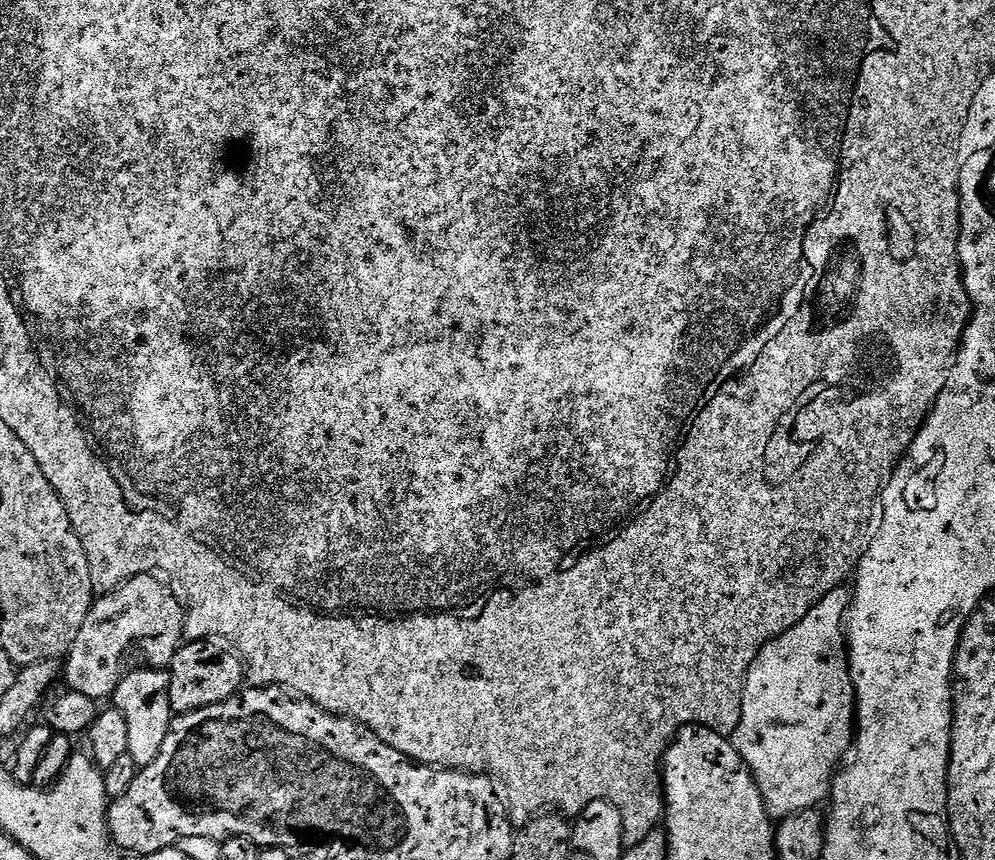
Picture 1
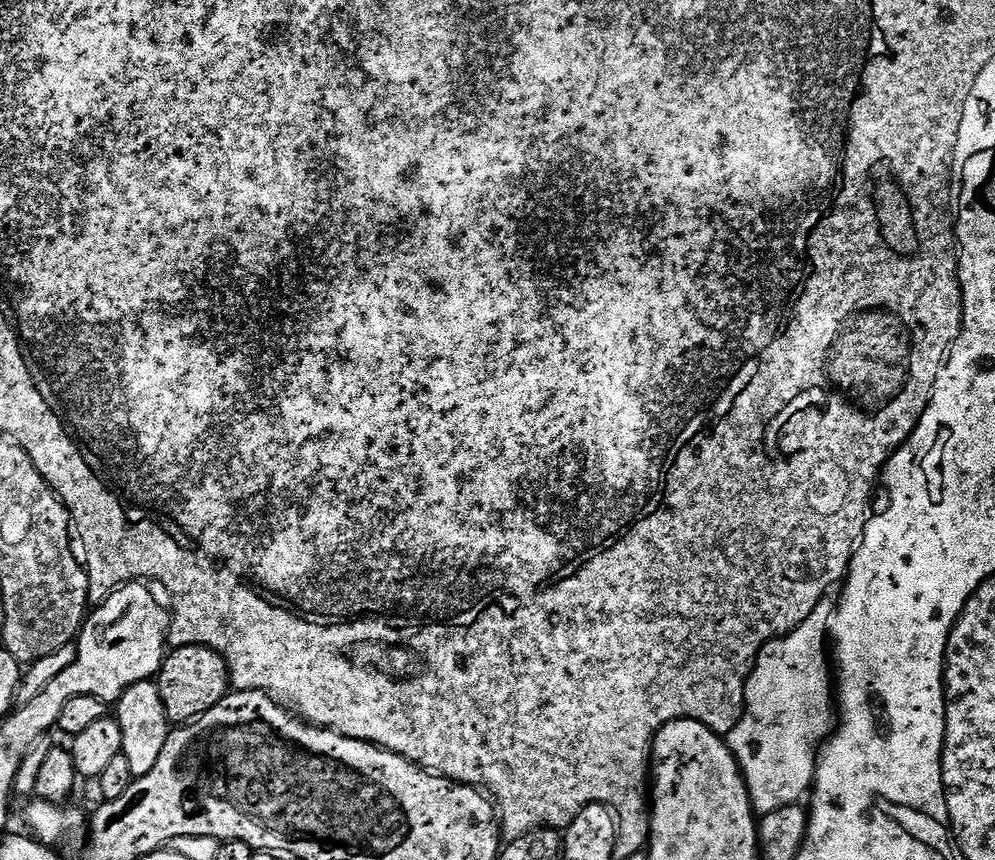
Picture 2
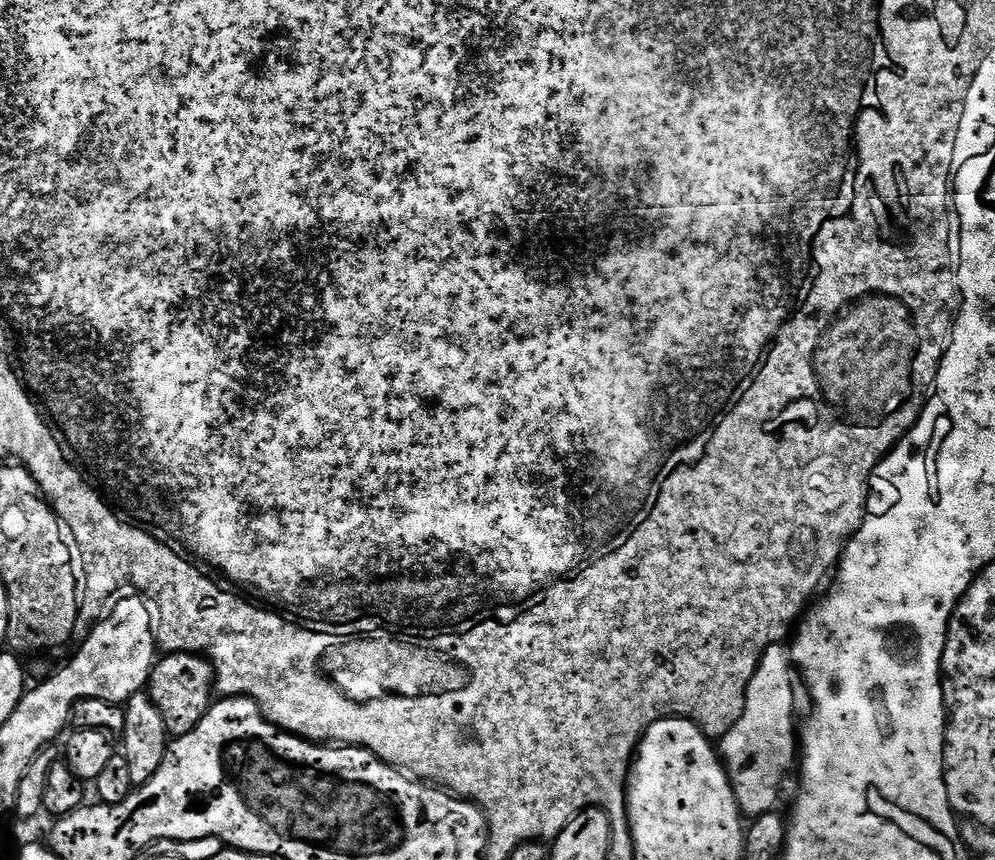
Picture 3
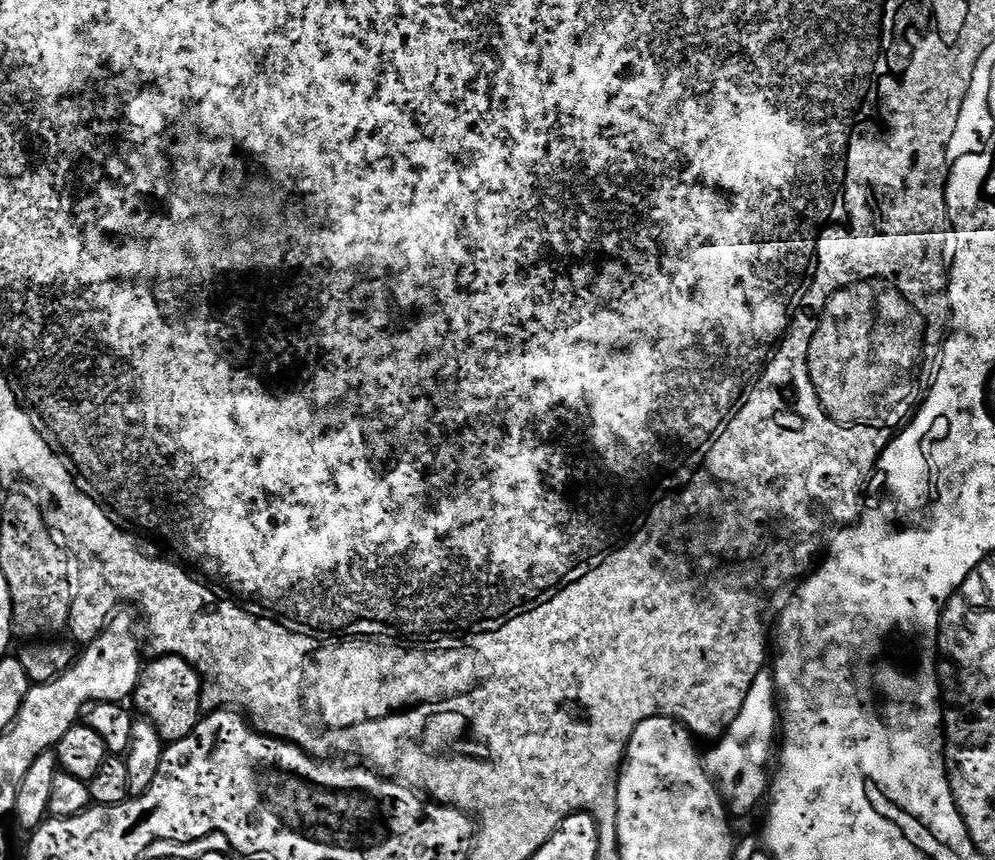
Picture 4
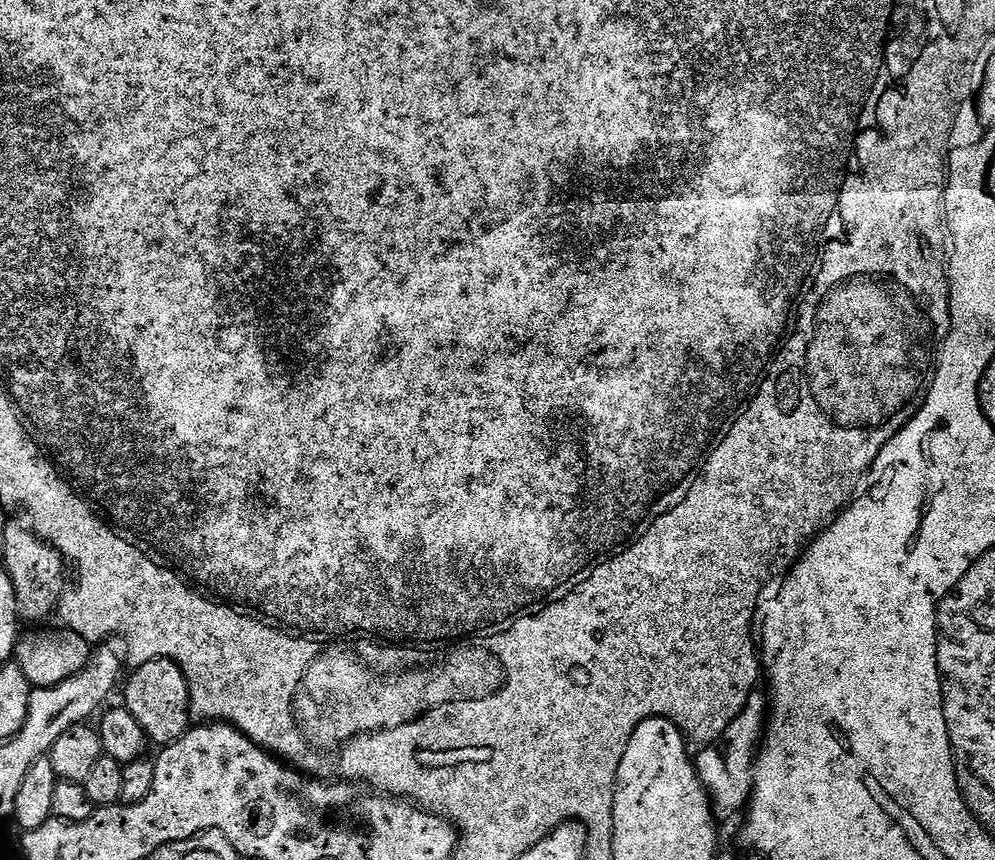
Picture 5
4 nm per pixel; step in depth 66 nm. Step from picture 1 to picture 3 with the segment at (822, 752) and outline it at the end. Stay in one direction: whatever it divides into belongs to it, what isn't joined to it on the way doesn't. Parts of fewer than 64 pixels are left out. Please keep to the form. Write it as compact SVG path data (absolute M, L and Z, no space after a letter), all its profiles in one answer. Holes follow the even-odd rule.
M783 643L772 644L766 650L766 654L762 654L762 662L758 666L758 670L754 674L754 678L750 678L748 689L746 690L746 706L742 710L742 718L738 718L738 722L734 722L734 726L730 731L722 737L718 744L718 751L723 759L724 768L728 771L728 777L732 783L734 790L734 798L738 802L741 813L745 817L755 818L757 816L764 816L767 812L773 811L777 807L776 803L780 800L780 787L784 784L784 779L788 775L793 775L794 769L798 764L798 720L796 724L796 680L798 684L798 673L793 665L789 649Z

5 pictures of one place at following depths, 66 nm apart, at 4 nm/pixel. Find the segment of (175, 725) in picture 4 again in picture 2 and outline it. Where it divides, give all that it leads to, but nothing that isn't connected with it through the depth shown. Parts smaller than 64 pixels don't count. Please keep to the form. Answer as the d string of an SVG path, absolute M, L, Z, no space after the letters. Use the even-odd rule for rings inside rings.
M191 644L185 648L172 648L165 655L164 665L160 667L158 677L160 693L162 694L162 706L166 706L166 714L173 725L190 724L202 714L206 714L214 706L218 706L224 697L230 692L230 673L228 663L224 661L221 652L215 652L213 648L207 648L201 644Z

